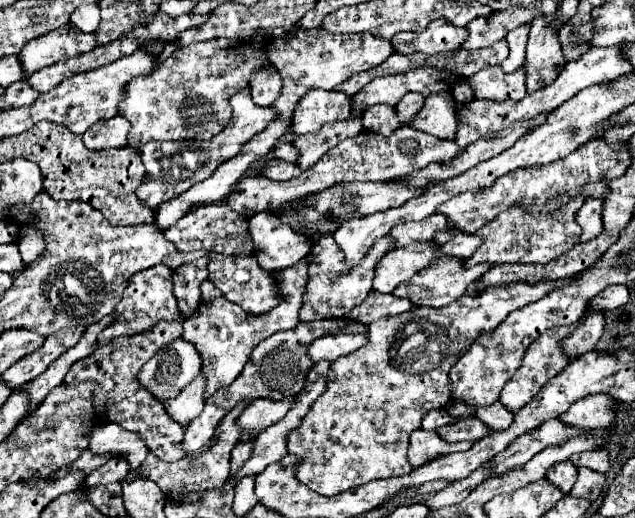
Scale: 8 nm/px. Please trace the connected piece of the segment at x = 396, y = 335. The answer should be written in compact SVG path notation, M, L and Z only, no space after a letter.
M517 282L517 286L493 286L493 290L473 290L471 284L469 290L461 298L457 298L457 302L451 302L445 308L417 306L405 314L371 322L367 344L353 354L331 362L325 392L311 404L299 428L295 428L287 436L287 452L299 458L299 464L295 466L297 478L301 478L301 482L317 494L335 496L377 478L407 474L411 470L411 464L405 458L409 448L409 434L421 428L421 420L429 410L443 408L451 400L449 370L453 368L453 350L457 362L481 330L493 330L499 322L507 318L509 312L543 298L549 290L555 290L557 286L561 286L561 282L539 282L537 286Z

